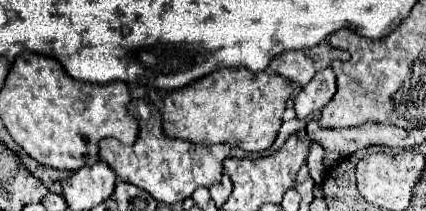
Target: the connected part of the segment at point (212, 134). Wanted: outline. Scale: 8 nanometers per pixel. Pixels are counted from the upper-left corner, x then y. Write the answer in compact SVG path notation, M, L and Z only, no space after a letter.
M228 67L228 69L218 69L216 73L204 77L200 81L190 83L184 89L172 91L164 97L162 101L162 129L164 135L174 137L174 139L184 139L190 143L198 145L218 145L218 143L228 143L230 147L240 147L244 151L266 151L278 135L278 129L282 125L282 113L286 109L286 101L292 95L292 85L280 75L268 75L266 71L254 73L242 67Z

